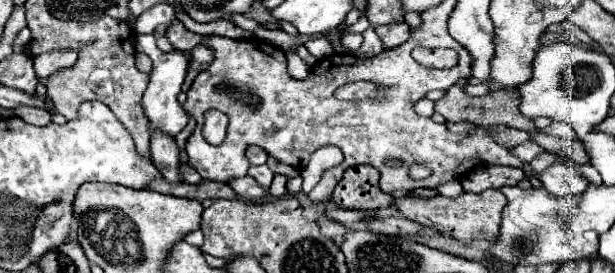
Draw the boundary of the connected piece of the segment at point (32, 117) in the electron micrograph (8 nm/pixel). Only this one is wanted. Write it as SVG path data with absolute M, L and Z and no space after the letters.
M18 106L16 116L22 118L26 124L34 124L34 126L46 126L52 122L52 116L48 112L44 112L42 108L34 108L34 106Z

